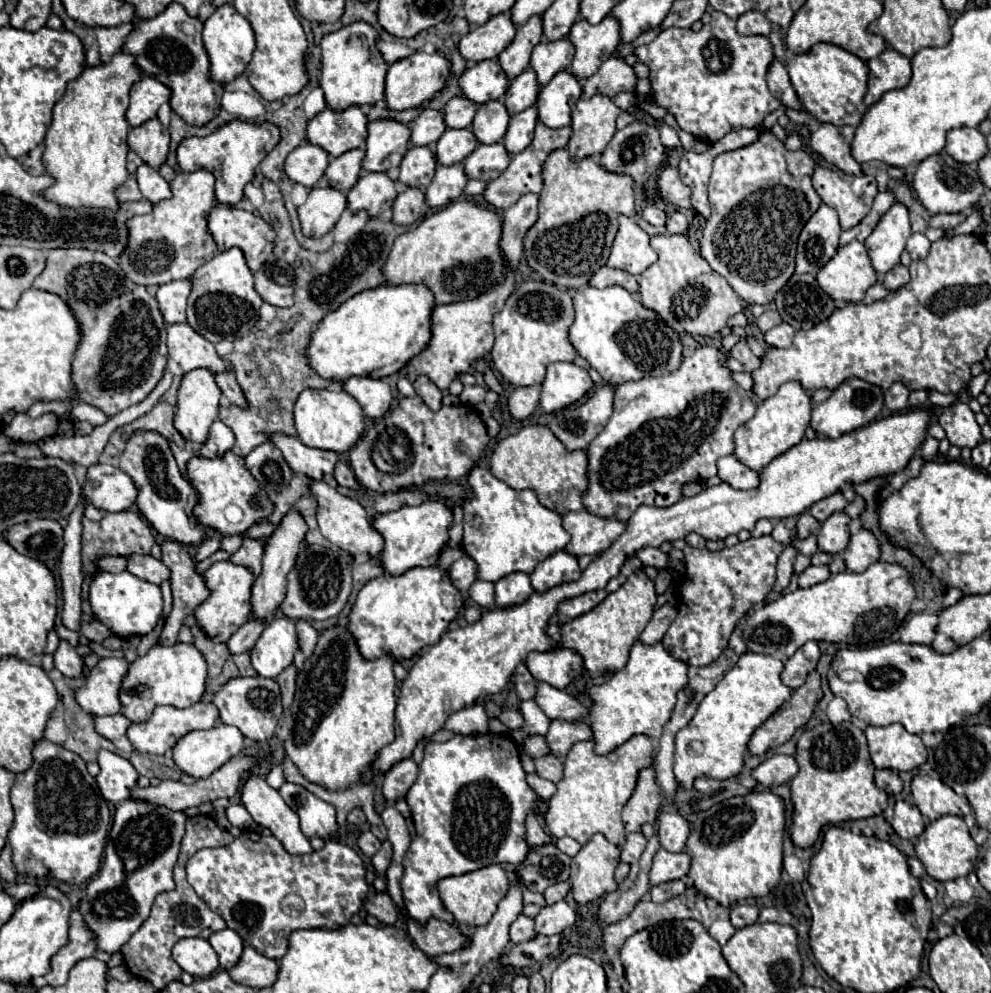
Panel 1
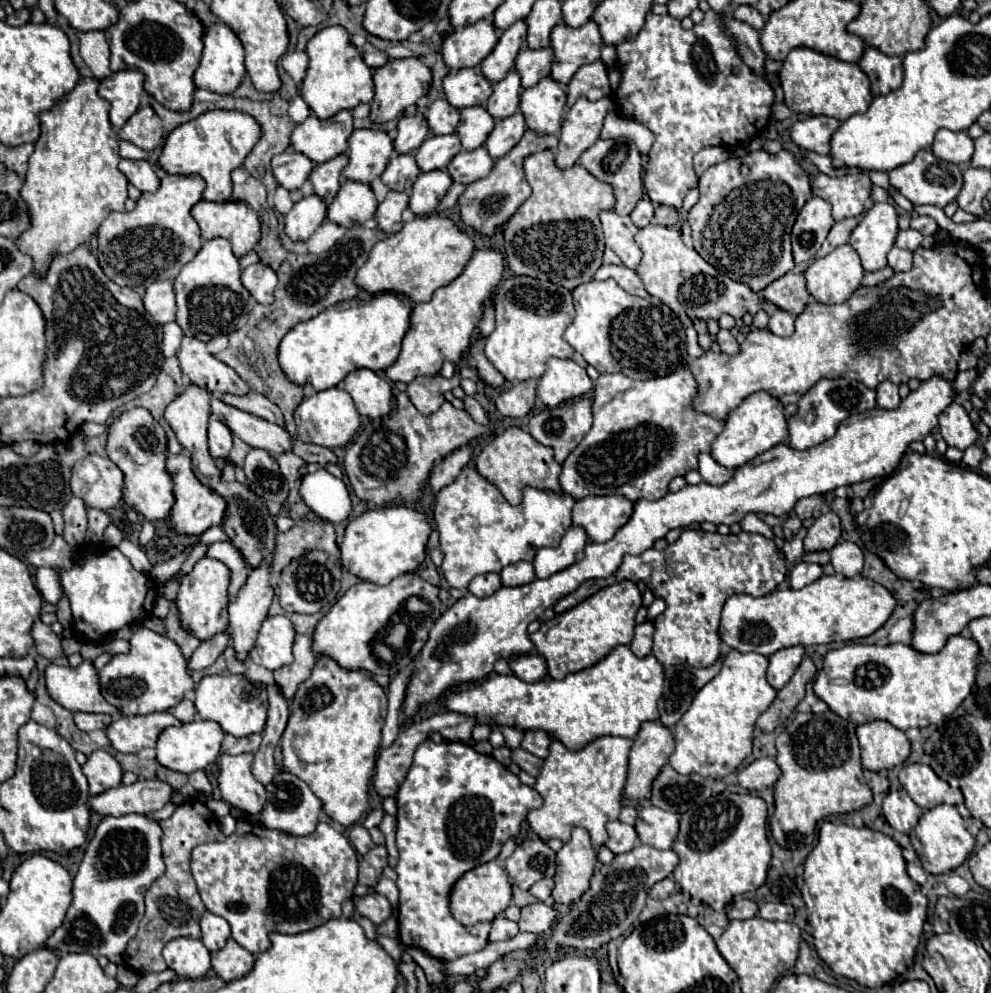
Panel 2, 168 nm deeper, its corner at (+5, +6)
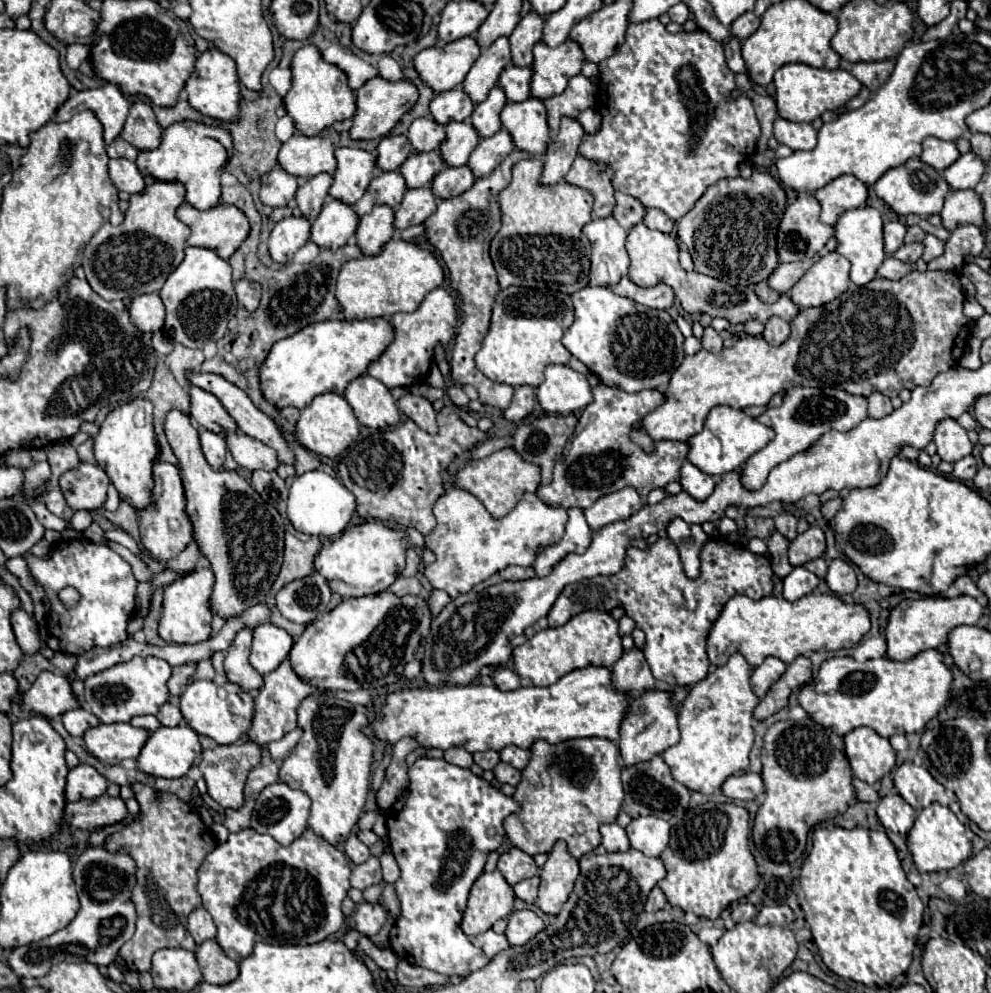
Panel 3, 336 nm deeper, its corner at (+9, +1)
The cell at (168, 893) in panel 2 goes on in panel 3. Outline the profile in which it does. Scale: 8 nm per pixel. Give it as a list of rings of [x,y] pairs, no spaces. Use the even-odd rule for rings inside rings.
[[[132,783],[134,799],[140,805],[140,819],[122,827],[104,839],[104,849],[110,853],[126,851],[136,863],[136,885],[132,889],[132,903],[138,913],[136,933],[120,947],[120,957],[130,971],[148,971],[152,955],[164,947],[180,947],[196,951],[194,939],[186,931],[186,919],[194,907],[200,907],[196,891],[196,873],[204,857],[216,847],[214,837],[200,821],[190,803],[174,793],[156,791],[144,783]]]

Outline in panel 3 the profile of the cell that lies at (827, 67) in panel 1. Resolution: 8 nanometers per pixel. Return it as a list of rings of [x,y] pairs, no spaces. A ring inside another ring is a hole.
[[[790,63],[774,73],[774,99],[778,105],[778,115],[788,121],[814,121],[824,111],[846,105],[862,89],[862,83],[846,69],[814,69],[802,63]]]

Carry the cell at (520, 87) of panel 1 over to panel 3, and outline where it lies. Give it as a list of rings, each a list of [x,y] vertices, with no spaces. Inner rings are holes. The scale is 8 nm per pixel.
[[[496,85],[494,89],[490,89],[488,97],[474,107],[470,115],[470,123],[480,137],[490,137],[502,127],[498,119],[498,111],[502,111],[504,105],[506,105],[506,95],[502,95],[502,89]]]

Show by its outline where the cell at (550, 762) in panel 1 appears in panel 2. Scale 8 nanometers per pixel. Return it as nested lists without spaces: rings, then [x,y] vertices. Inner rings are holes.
[[[522,748],[512,750],[512,760],[514,760],[522,770],[526,770],[526,772],[532,774],[532,776],[538,776],[540,770],[542,770],[542,766],[544,766],[544,760],[542,760],[542,758],[538,758],[538,756],[522,750]]]

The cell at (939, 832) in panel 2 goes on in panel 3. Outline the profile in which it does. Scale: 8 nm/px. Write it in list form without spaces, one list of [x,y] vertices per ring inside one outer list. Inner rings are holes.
[[[932,803],[926,809],[922,809],[922,813],[918,815],[914,827],[908,831],[908,849],[914,857],[914,865],[918,871],[942,871],[942,869],[952,869],[960,863],[964,863],[970,853],[972,853],[972,845],[964,835],[966,827],[958,821],[958,817],[944,805],[940,803]]]

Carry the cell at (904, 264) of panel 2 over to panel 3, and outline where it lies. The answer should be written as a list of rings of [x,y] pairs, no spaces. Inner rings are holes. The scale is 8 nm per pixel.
[[[910,243],[910,245],[902,245],[896,253],[892,253],[896,259],[906,261],[906,263],[916,263],[922,257],[924,251],[924,243]]]

